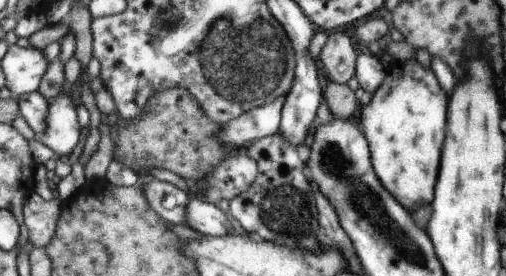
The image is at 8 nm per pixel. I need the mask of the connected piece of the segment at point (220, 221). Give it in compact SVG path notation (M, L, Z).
M194 197L189 198L185 204L185 222L191 230L201 235L223 236L232 230L229 227L229 215L221 212L214 204Z

